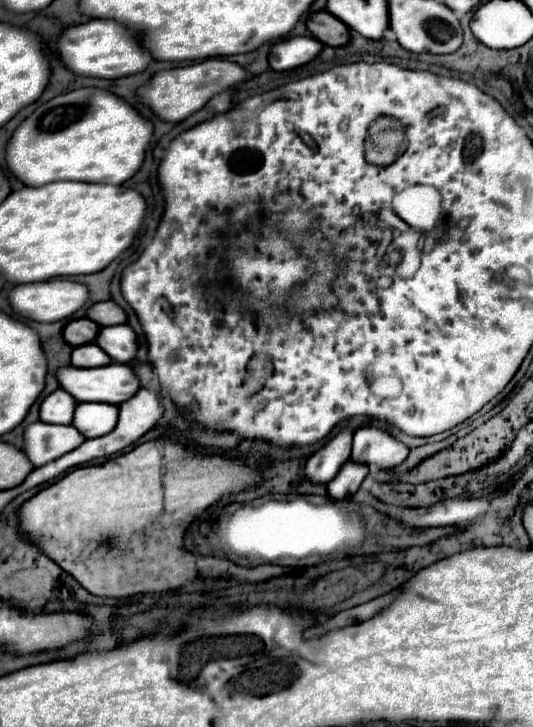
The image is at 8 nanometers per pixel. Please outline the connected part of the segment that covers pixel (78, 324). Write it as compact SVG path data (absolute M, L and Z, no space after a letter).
M76 319L76 321L70 321L64 329L64 339L78 347L78 345L84 345L84 343L92 343L96 341L96 335L100 333L100 325L94 323L92 319Z

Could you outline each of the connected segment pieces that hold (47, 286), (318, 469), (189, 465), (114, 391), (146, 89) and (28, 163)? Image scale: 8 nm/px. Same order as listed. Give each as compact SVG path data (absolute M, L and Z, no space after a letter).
M50 279L50 281L16 285L14 291L10 293L10 303L12 303L12 309L26 319L52 323L52 321L62 321L70 317L72 313L76 313L88 301L88 295L90 291L84 283L76 283L68 279Z
M342 429L306 461L306 477L314 483L328 483L352 453L352 429Z
M162 437L162 439L154 439L154 441L146 441L138 447L134 447L132 451L116 457L116 459L110 459L102 465L88 465L88 467L78 467L74 471L70 471L66 477L62 477L60 481L56 481L54 485L42 489L40 493L36 493L32 499L28 499L16 513L16 529L22 537L28 537L34 545L40 547L40 551L50 557L54 563L58 563L66 573L70 573L86 591L90 591L92 595L98 595L98 597L114 597L114 599L120 599L120 597L132 597L132 595L138 595L138 593L164 593L164 591L176 591L180 589L184 583L188 581L194 581L198 577L198 563L196 563L196 557L186 551L184 547L184 535L190 527L190 523L194 519L198 519L208 507L216 505L224 495L234 495L234 493L240 493L240 491L248 491L248 489L254 489L262 483L262 473L258 467L254 465L248 465L240 459L230 459L230 457L220 457L220 455L206 455L206 453L196 453L194 449L188 449L168 437Z
M110 363L108 367L94 367L80 371L78 367L64 367L58 371L62 389L66 389L80 403L100 401L100 403L124 403L140 389L140 381L132 375L132 367Z
M206 59L188 67L176 67L176 69L168 69L168 71L160 71L156 73L140 91L140 99L142 103L146 103L160 119L164 121L184 121L186 117L194 115L196 111L200 111L214 95L246 81L254 77L250 71L246 71L244 67L240 67L238 63L226 61L226 59Z
M84 87L50 99L20 123L8 141L8 169L30 187L50 181L122 185L144 163L154 125L128 101L106 89Z

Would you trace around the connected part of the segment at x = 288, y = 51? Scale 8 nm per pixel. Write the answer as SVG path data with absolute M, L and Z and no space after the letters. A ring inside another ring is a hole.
M290 37L276 43L270 49L268 61L274 71L290 71L300 65L306 65L322 51L322 43L314 37Z

